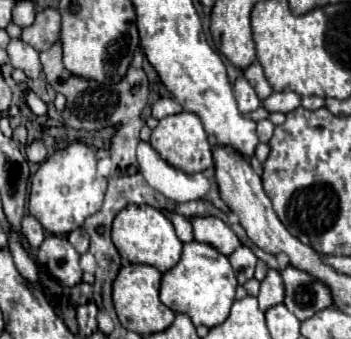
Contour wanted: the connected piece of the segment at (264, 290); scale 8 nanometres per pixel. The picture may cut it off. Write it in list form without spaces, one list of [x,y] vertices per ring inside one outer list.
[[[268,269],[264,281],[260,283],[260,293],[258,293],[260,309],[266,311],[272,305],[278,305],[284,301],[284,283],[282,277],[276,269]]]

